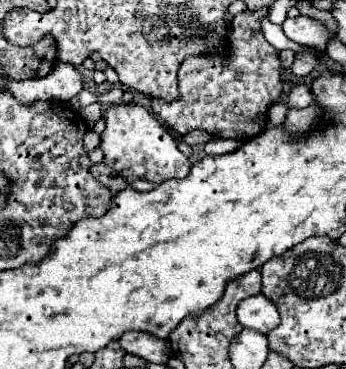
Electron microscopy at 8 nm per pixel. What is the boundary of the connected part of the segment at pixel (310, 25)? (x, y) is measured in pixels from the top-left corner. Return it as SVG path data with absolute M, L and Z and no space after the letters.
M297 16L297 18L287 18L283 22L285 36L291 38L293 42L301 46L315 46L319 50L325 50L325 44L329 40L327 30L317 22L307 16Z

